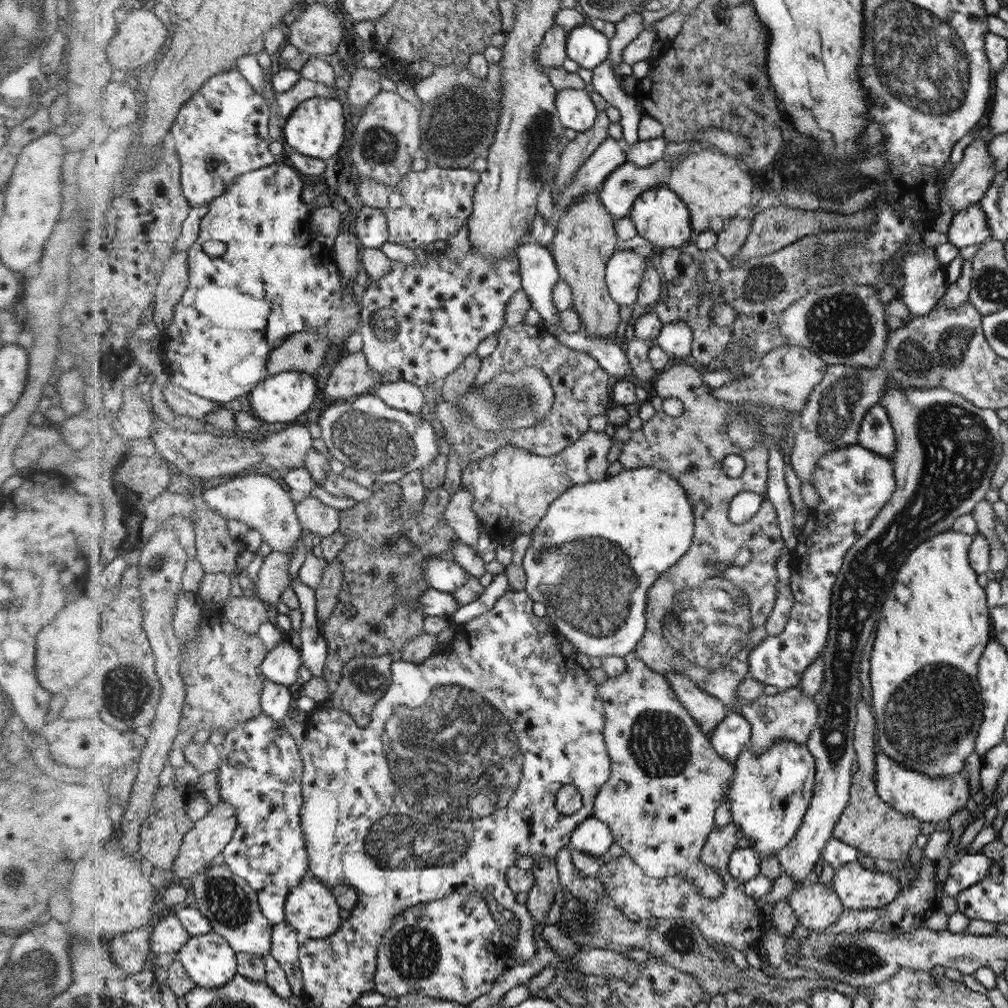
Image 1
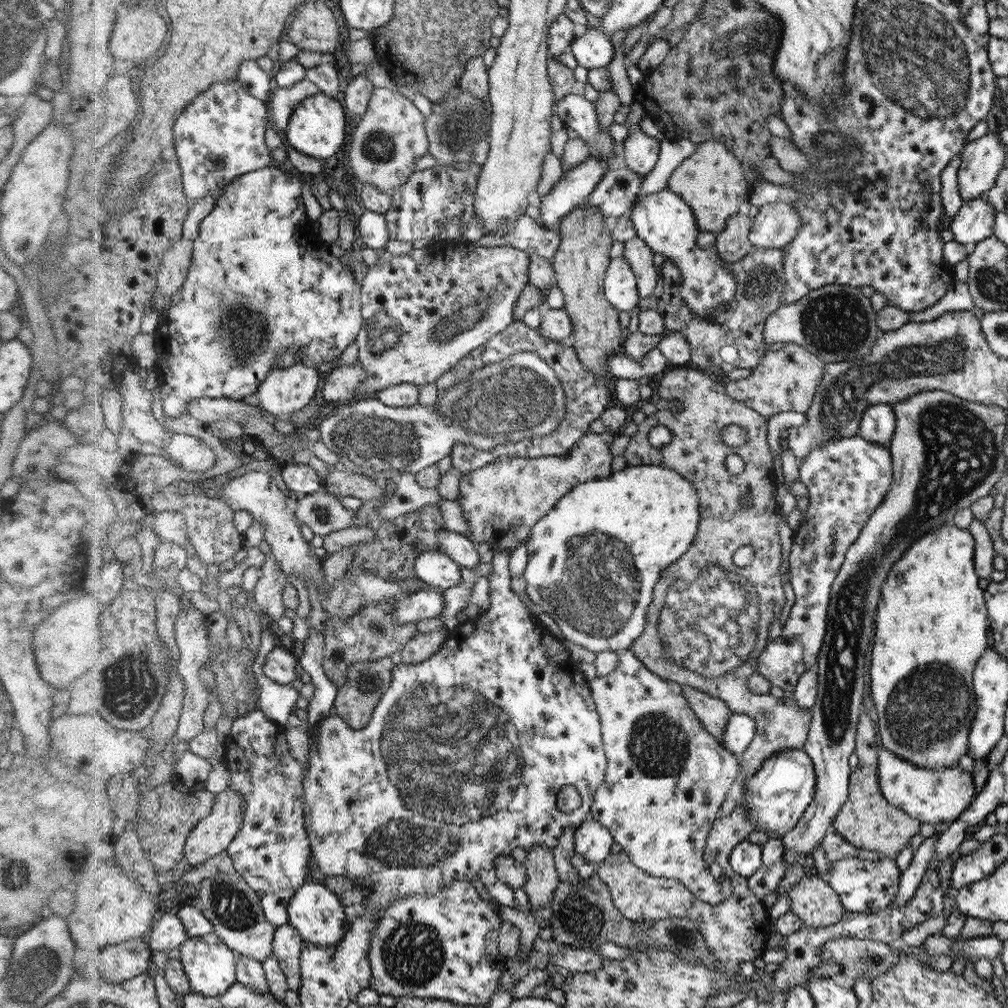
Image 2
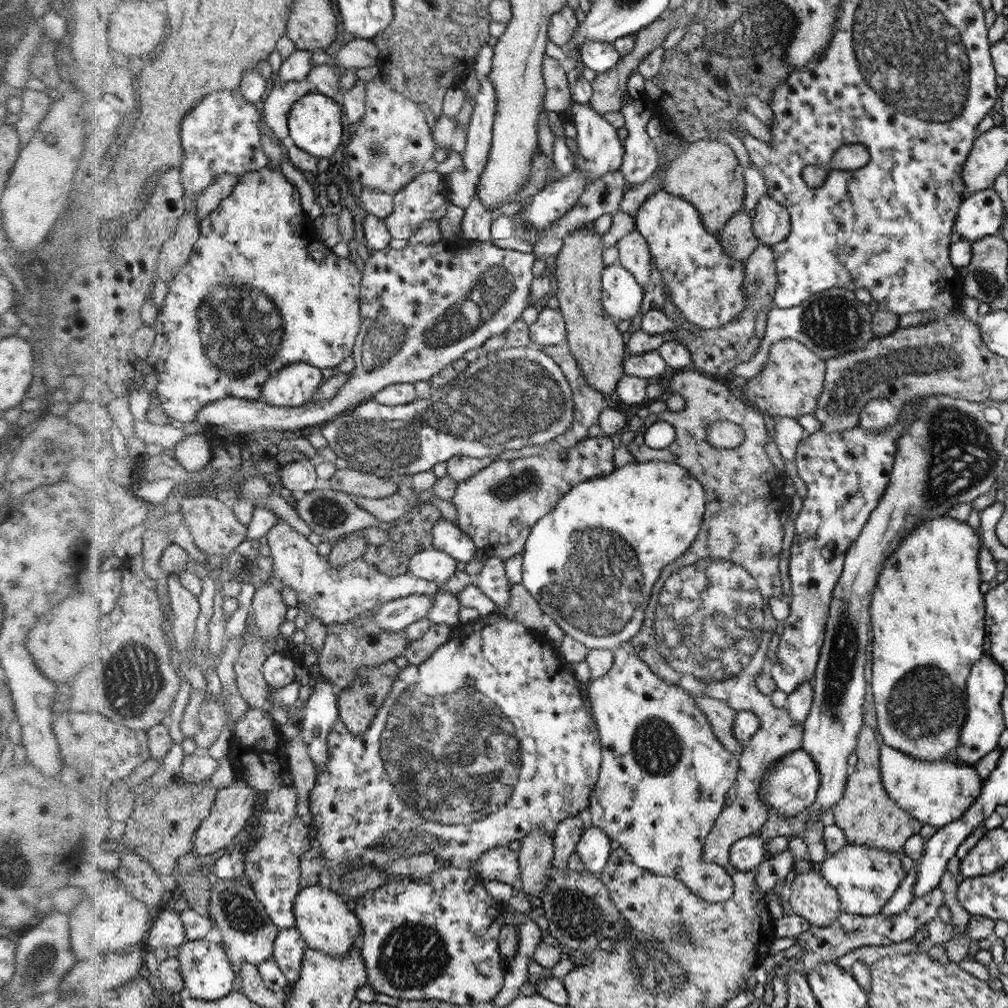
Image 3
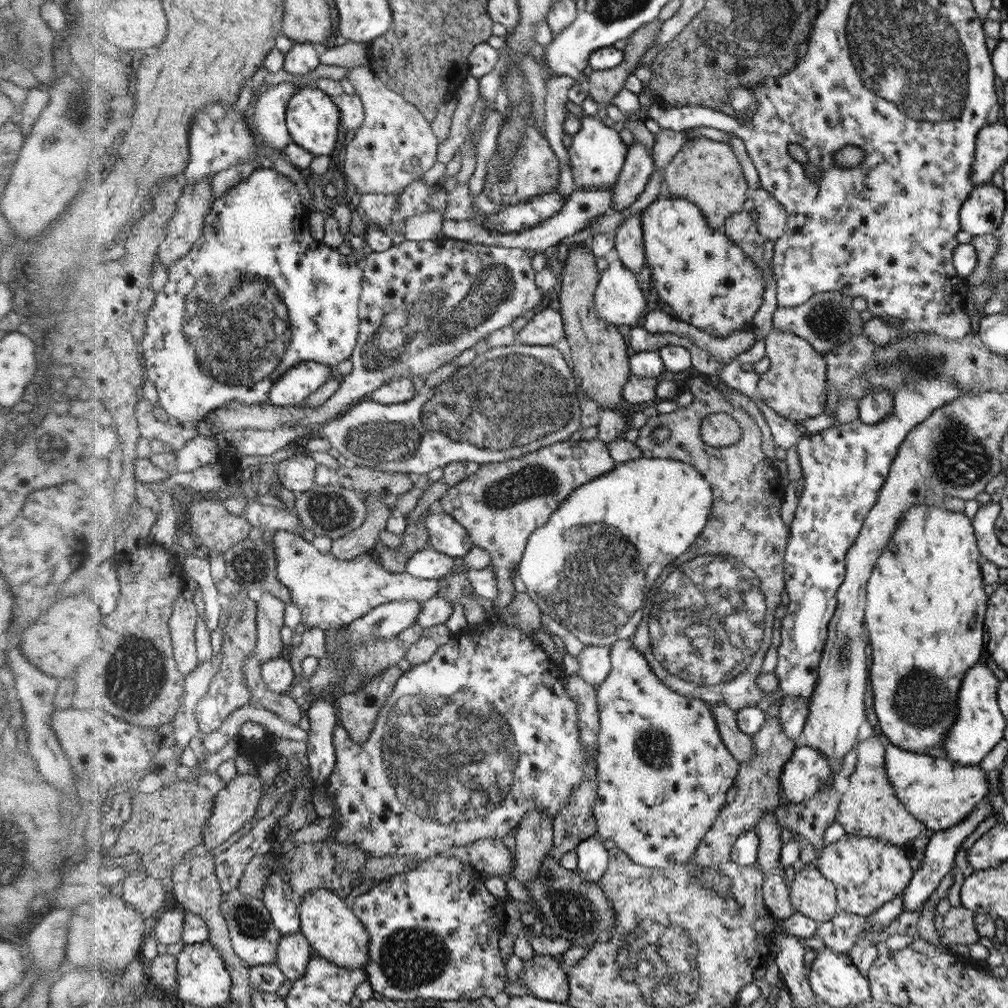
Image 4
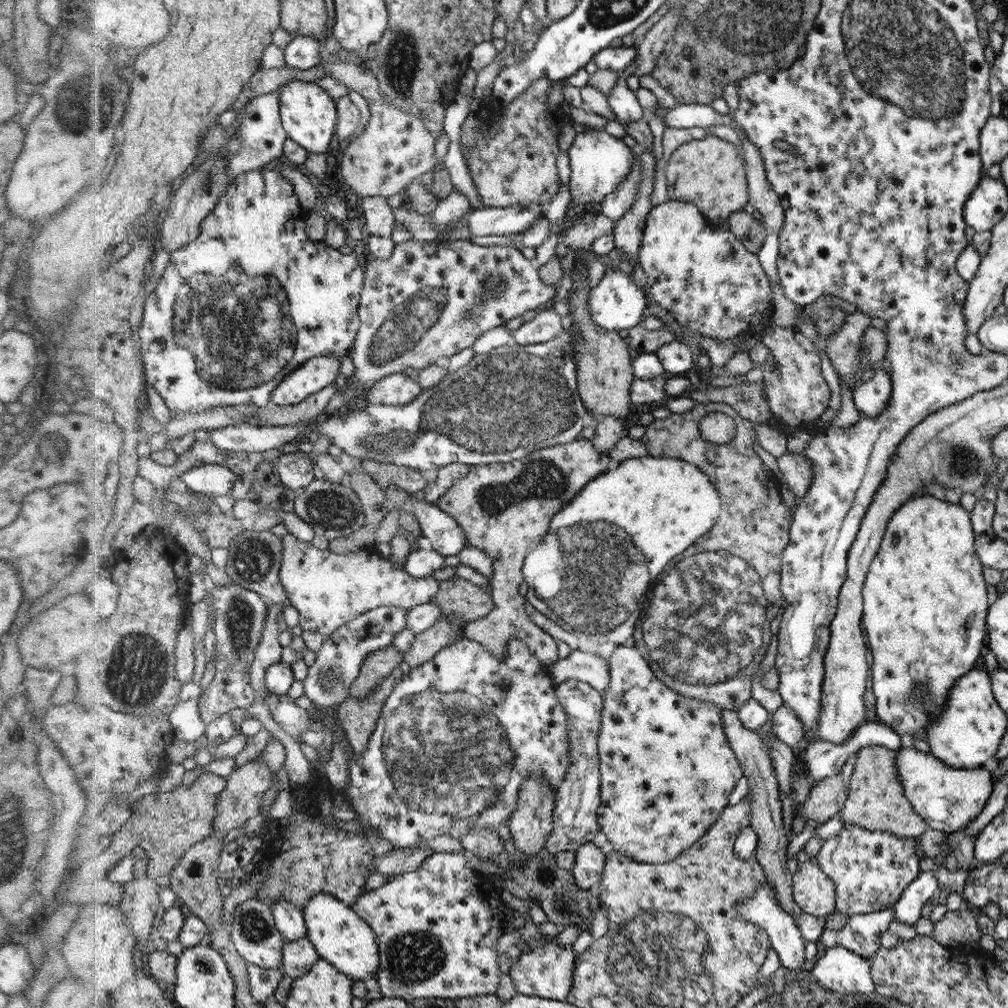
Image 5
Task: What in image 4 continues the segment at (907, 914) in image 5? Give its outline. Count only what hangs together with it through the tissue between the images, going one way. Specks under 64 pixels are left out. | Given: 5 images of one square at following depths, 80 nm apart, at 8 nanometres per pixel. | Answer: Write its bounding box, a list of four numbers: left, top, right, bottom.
[903,796,991,911]

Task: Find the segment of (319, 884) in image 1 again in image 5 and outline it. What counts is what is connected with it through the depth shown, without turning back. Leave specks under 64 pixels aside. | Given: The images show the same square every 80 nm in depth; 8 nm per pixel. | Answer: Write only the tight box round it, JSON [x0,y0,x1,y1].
[303,894,380,982]

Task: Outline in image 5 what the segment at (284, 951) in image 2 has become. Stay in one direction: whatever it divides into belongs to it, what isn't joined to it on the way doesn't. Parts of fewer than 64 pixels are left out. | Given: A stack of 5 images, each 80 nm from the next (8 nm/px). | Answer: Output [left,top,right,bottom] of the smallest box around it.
[285,937,321,979]

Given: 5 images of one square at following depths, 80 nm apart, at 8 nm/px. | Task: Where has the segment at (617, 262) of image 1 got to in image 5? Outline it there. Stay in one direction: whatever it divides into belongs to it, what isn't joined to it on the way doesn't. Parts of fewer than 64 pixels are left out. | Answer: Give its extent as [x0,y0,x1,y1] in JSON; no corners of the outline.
[589,267,647,331]

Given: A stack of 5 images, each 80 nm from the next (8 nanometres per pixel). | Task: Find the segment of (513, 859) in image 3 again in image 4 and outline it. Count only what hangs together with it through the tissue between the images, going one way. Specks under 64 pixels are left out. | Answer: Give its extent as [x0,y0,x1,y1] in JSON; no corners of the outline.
[469,839,513,877]

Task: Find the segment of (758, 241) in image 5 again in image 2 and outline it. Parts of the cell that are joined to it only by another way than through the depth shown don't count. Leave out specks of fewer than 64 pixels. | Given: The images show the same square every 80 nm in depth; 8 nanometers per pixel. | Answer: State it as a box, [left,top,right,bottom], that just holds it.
[714,212,754,263]

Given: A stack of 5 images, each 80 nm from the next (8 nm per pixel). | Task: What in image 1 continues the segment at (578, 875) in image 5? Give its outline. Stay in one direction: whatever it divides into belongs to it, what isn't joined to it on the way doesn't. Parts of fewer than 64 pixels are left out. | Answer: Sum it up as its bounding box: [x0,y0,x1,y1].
[570,816,613,858]

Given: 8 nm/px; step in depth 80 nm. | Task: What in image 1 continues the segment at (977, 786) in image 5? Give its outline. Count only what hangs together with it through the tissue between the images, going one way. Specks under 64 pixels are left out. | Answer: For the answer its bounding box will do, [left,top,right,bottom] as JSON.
[877,752,971,822]

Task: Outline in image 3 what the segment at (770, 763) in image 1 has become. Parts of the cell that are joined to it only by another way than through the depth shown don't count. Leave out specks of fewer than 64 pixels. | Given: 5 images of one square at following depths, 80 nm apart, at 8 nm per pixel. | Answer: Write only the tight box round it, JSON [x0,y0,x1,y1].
[762,749,821,816]

